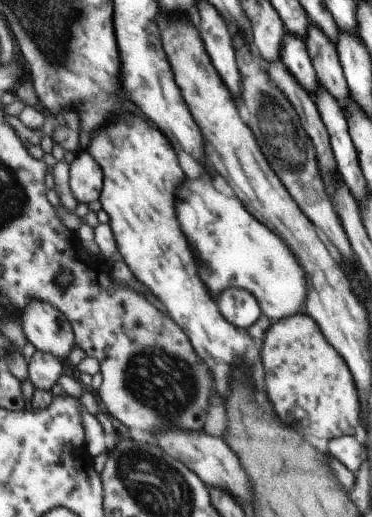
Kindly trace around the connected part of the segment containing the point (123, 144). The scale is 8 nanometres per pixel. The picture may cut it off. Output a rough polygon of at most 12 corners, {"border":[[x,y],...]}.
{"border":[[124,112],[87,149],[123,258],[210,364],[220,396],[246,329],[220,316],[176,218],[168,138]]}

